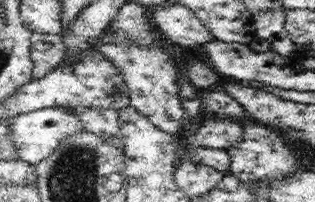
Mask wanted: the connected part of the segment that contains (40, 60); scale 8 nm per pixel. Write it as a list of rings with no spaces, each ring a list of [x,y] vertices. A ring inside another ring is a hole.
[[[35,32],[31,33],[29,41],[30,54],[34,63],[34,79],[42,78],[65,64],[67,46],[61,33],[42,34]]]

